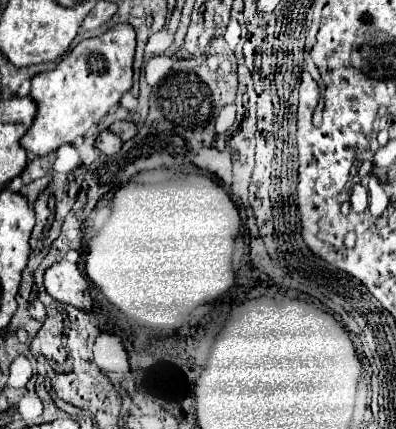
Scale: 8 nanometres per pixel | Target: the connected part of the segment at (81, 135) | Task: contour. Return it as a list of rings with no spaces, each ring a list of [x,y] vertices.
[[[115,26],[97,38],[79,42],[53,70],[37,74],[31,80],[29,92],[37,104],[37,114],[21,138],[21,146],[35,156],[45,156],[63,144],[72,144],[80,154],[82,165],[94,163],[99,157],[95,141],[112,124],[106,121],[109,111],[133,86],[133,54],[135,30],[131,26]]]

